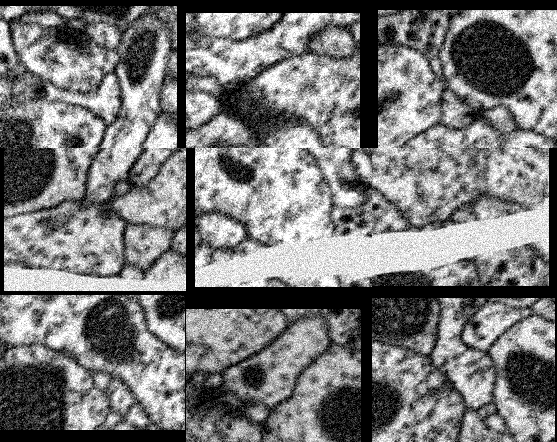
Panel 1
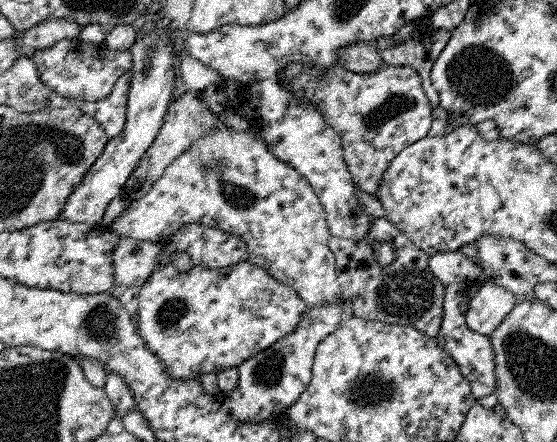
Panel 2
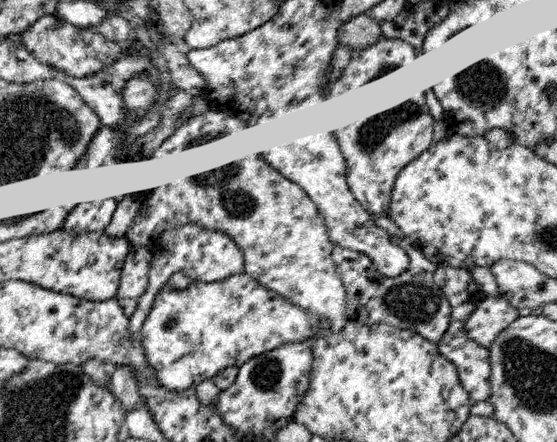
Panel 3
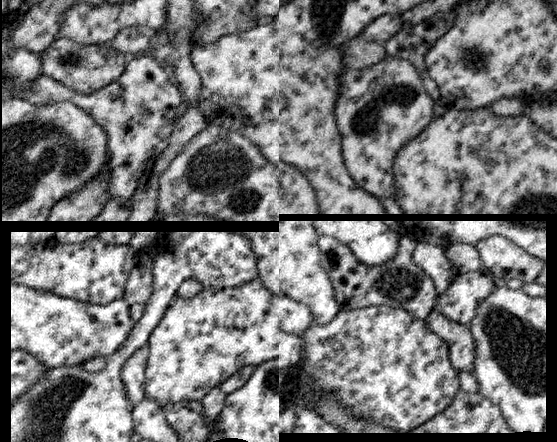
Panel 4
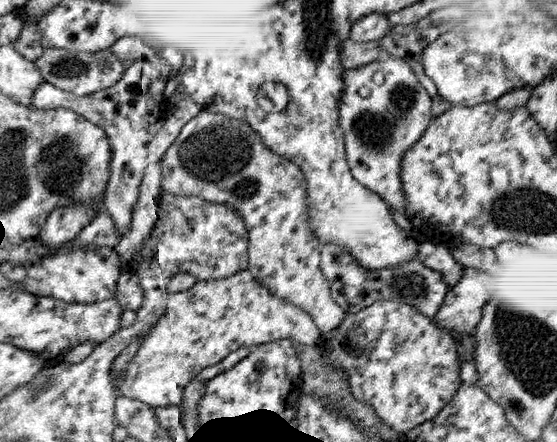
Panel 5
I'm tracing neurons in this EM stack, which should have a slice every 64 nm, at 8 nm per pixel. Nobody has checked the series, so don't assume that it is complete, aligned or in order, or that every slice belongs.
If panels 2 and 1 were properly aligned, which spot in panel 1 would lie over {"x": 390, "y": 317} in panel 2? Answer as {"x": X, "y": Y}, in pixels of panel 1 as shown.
{"x": 383, "y": 335}

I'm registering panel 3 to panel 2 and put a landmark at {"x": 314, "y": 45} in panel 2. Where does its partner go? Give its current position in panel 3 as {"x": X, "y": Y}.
{"x": 310, "y": 28}

